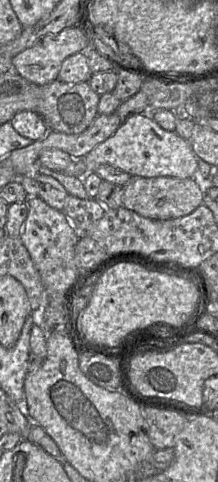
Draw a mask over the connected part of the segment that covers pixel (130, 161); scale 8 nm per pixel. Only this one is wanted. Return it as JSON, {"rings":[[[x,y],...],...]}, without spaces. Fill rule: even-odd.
{"rings":[[[149,113],[136,114],[126,119],[117,131],[104,142],[97,145],[83,158],[75,158],[63,173],[67,176],[84,178],[103,164],[114,166],[131,176],[176,178],[197,177],[198,157],[189,141],[175,131],[166,131],[155,122]]]}

